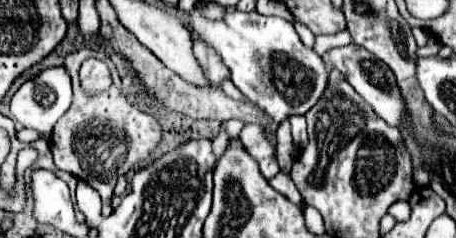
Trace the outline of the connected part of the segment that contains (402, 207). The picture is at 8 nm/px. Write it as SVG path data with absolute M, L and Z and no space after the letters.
M401 200L401 202L393 204L393 208L389 208L389 214L391 214L395 220L407 220L409 214L411 214L411 208L409 208L407 202Z

